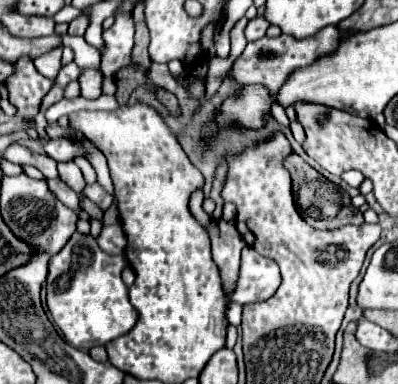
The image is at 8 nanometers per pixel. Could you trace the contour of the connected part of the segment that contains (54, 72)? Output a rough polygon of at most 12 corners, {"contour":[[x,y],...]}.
{"contour":[[63,46],[34,60],[41,74],[55,79],[61,66]]}

